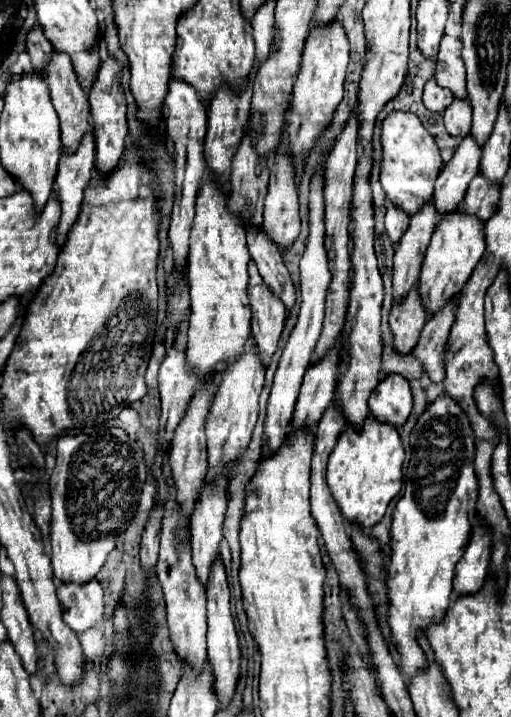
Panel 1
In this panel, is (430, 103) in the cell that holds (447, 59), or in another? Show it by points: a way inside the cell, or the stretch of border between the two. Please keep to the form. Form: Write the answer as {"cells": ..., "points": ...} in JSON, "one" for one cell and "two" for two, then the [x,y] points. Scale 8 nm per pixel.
{"cells":"two","points":[[433,78],[436,78],[437,83],[441,87],[448,88],[449,91],[452,91],[452,94],[455,97]]}

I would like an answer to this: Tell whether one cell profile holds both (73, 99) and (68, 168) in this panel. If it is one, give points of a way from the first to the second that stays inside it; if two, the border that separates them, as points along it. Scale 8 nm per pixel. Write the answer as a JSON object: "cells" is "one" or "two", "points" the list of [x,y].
{"cells":"two","points":[[63,149],[66,149],[70,152],[75,152],[76,148],[80,145],[80,140],[86,135],[86,132],[89,132],[92,129]]}

